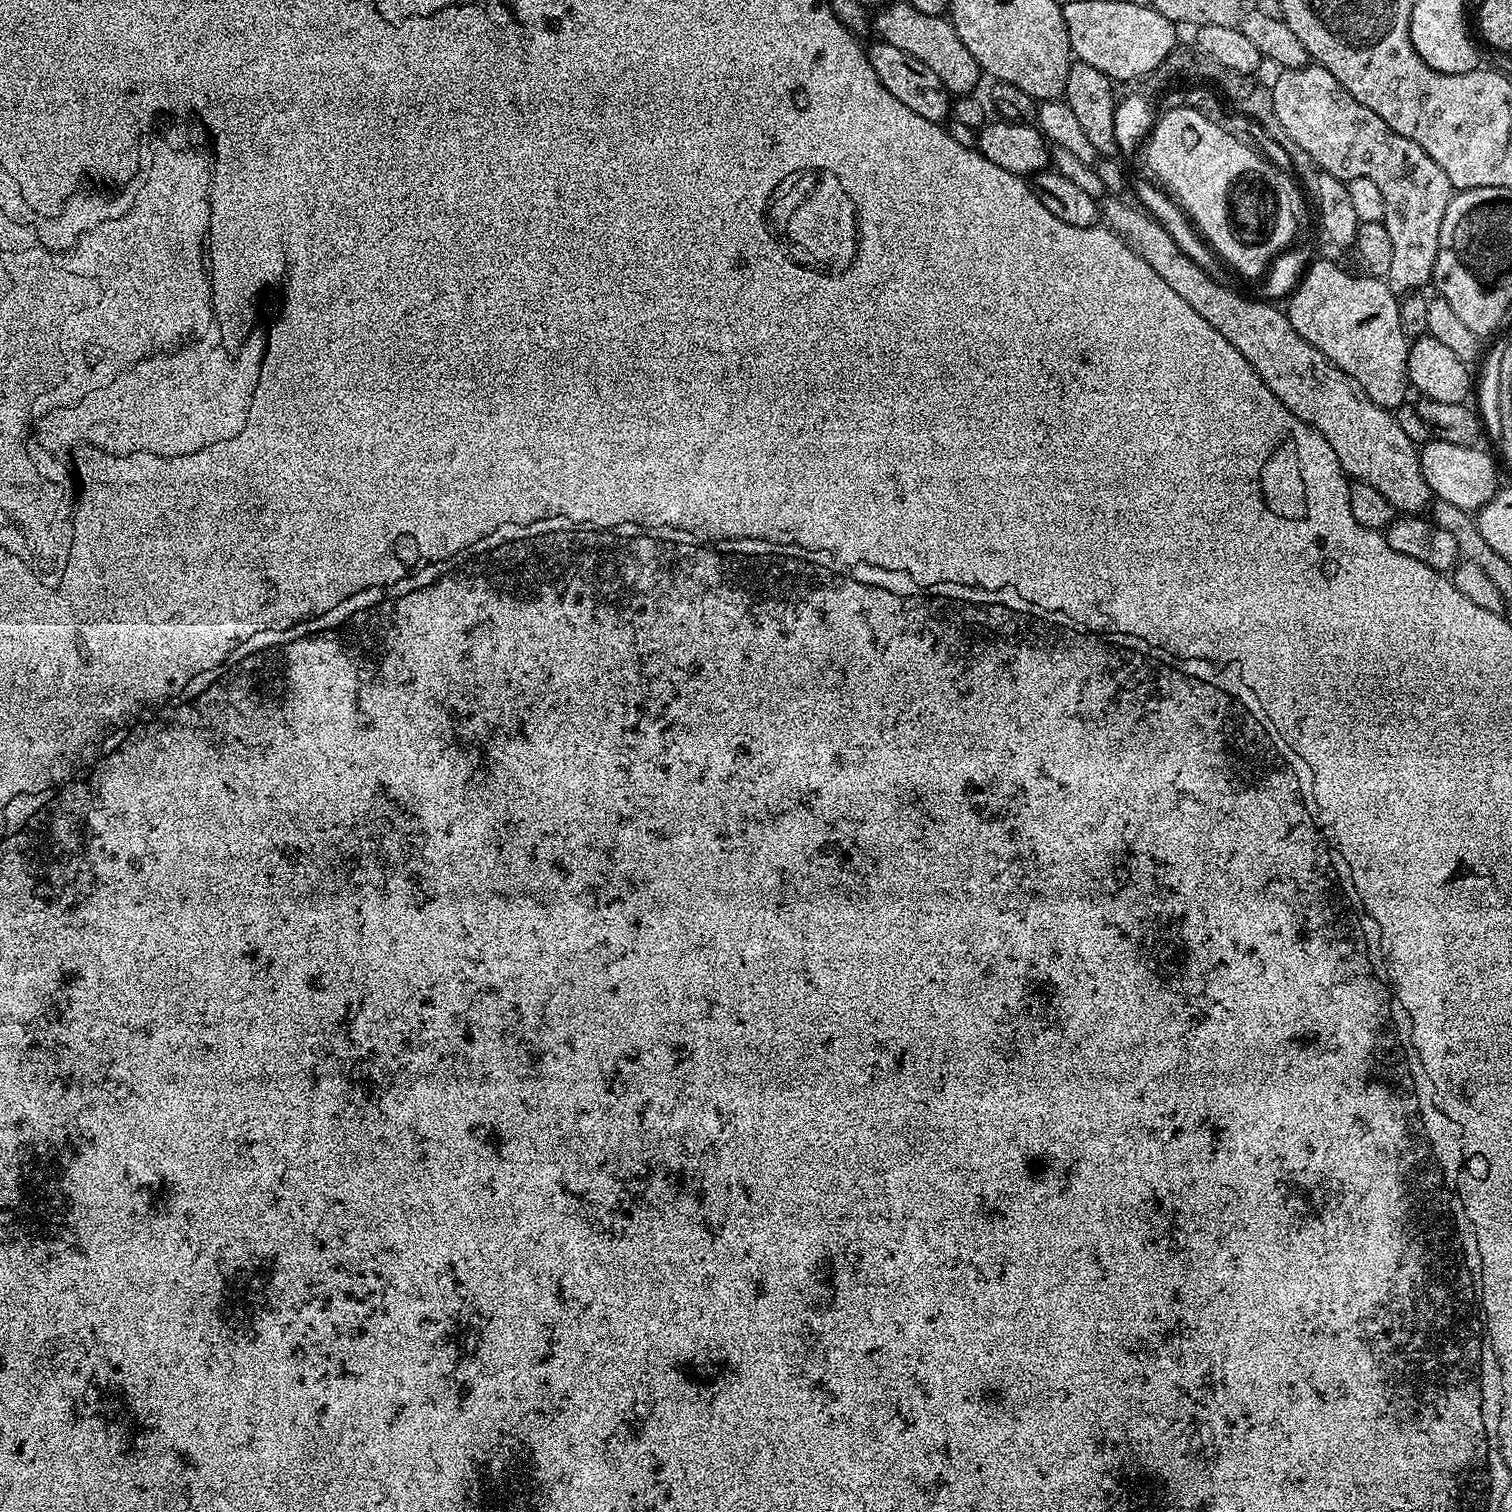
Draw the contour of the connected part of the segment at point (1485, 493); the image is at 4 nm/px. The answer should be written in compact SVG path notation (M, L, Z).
M1435 438L1429 439L1428 443L1419 449L1420 469L1433 497L1454 506L1462 506L1462 510L1470 513L1475 513L1488 504L1498 491L1498 483L1496 484L1496 464L1484 451L1483 447L1467 448Z

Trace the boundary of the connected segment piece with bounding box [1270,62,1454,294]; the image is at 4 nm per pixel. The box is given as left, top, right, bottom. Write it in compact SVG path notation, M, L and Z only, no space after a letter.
M1309 62L1303 68L1284 68L1281 76L1270 84L1272 91L1274 111L1278 114L1294 142L1310 154L1320 172L1328 172L1334 178L1350 181L1354 178L1370 178L1375 182L1378 190L1382 190L1382 202L1386 202L1383 224L1390 233L1390 243L1394 245L1394 259L1390 266L1390 274L1386 278L1388 289L1397 294L1416 294L1424 287L1432 284L1432 271L1434 258L1438 258L1438 238L1442 234L1442 218L1446 218L1446 206L1450 206L1454 189L1450 178L1418 142L1410 142L1410 138L1402 138L1374 110L1362 106L1358 98L1354 98L1330 74L1330 70L1320 67L1315 62Z

